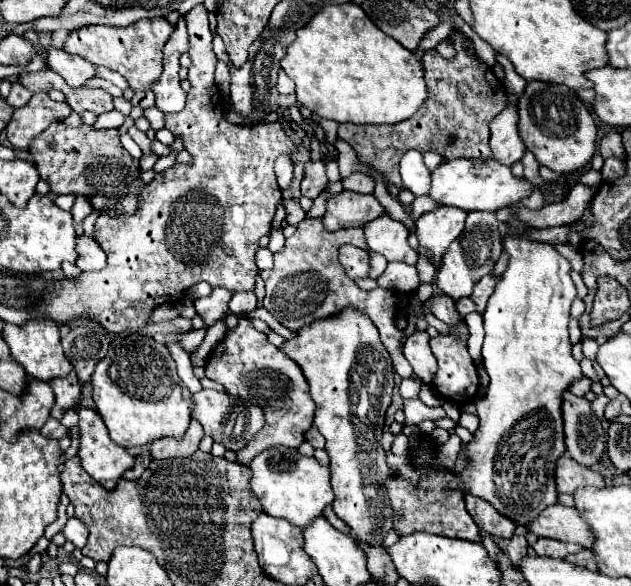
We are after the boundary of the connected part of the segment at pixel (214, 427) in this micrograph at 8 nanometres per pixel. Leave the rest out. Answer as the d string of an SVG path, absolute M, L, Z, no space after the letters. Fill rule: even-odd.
M201 390L197 394L193 394L193 420L197 420L205 434L211 436L215 442L221 442L227 450L243 450L249 440L263 428L263 410L259 406L245 406L239 398L235 400L233 396L229 396L227 392L217 392L217 390Z

